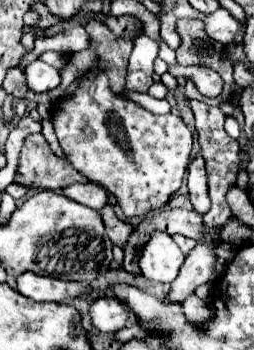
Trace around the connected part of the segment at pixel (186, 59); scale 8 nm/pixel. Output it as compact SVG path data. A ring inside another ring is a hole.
M181 18L175 24L177 34L181 36L181 46L177 48L177 64L181 66L207 66L215 70L223 78L223 90L217 98L203 96L193 82L185 84L185 96L191 100L201 100L209 106L219 106L231 96L233 82L233 66L229 60L223 60L223 46L213 42L203 28L201 20Z

